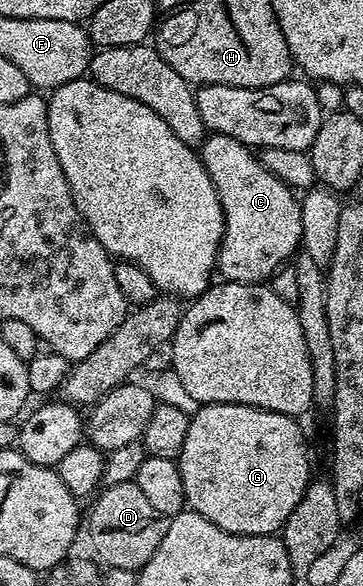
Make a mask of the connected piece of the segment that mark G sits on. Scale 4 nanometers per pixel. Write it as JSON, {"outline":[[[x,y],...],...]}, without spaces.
{"outline":[[[241,404],[200,405],[191,415],[189,432],[177,459],[187,506],[230,534],[278,535],[313,478],[311,462],[307,459],[307,442],[302,428],[295,422],[298,421],[290,414]]]}

